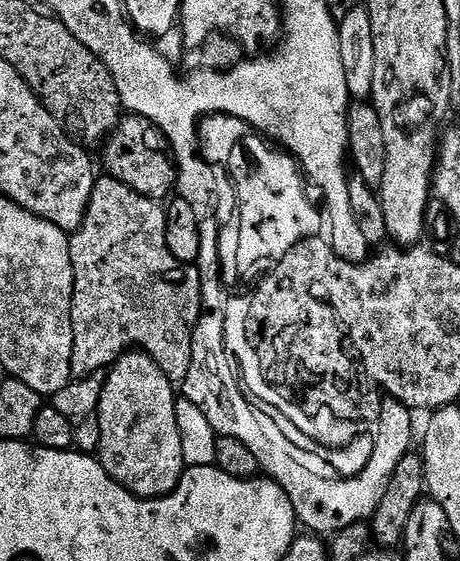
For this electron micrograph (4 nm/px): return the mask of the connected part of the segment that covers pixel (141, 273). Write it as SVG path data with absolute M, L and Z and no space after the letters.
M99 175L94 181L84 222L70 236L70 257L74 271L71 377L84 377L94 371L109 369L125 352L138 349L153 358L171 384L181 386L188 378L193 332L201 316L201 282L193 263L174 257L172 241L166 234L165 207L124 186L124 182L116 178Z

